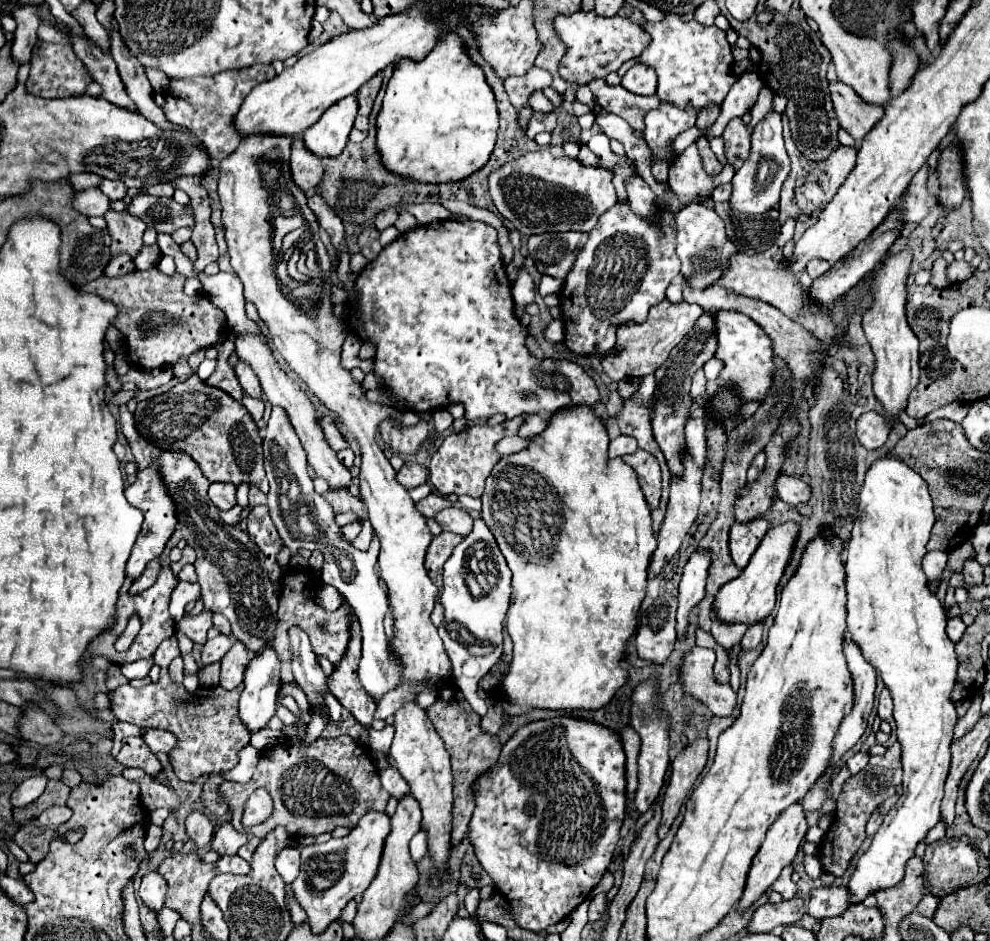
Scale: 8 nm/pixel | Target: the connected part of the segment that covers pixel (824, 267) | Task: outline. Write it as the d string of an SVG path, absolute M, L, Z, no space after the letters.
M814 259L814 261L810 261L810 263L806 265L806 271L808 271L808 275L810 275L812 279L818 279L820 275L828 273L830 267L832 267L832 265L830 265L828 261L818 261L818 259Z

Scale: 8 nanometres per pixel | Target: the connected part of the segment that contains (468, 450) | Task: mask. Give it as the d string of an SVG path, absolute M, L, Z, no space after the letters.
M516 417L510 421L504 421L500 425L490 427L488 423L478 423L470 425L460 433L448 435L438 451L430 459L430 483L436 487L440 495L470 495L470 497L480 497L484 491L484 481L492 473L492 467L500 461L500 453L496 451L496 443L506 437L506 435L516 435L520 425L524 423L524 417Z

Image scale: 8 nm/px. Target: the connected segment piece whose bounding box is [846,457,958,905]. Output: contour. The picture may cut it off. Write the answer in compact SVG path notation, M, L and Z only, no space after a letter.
M896 457L878 459L866 473L860 491L858 521L854 523L852 537L846 545L846 611L848 629L852 631L854 643L860 647L864 659L876 669L894 699L894 721L896 735L902 745L904 779L898 803L884 817L880 829L872 839L872 845L864 855L860 855L856 869L848 879L846 889L850 905L862 903L868 895L880 889L898 885L904 879L906 863L912 859L916 845L940 821L940 801L944 793L944 781L950 769L952 731L958 721L956 705L950 699L956 683L958 657L954 651L954 643L946 635L946 609L928 589L928 579L922 571L922 559L926 555L926 543L930 539L932 525L932 499L928 495L928 485L924 483L924 479Z

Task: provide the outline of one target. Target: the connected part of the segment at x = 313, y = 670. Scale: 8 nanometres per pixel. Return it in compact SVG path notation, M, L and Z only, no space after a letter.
M292 627L290 629L290 645L294 651L292 669L294 669L296 683L306 693L308 703L310 703L310 711L322 711L322 717L326 721L328 719L328 705L324 701L324 693L328 691L328 685L326 685L326 675L322 673L322 667L318 665L316 655L312 653L310 639L302 629Z

